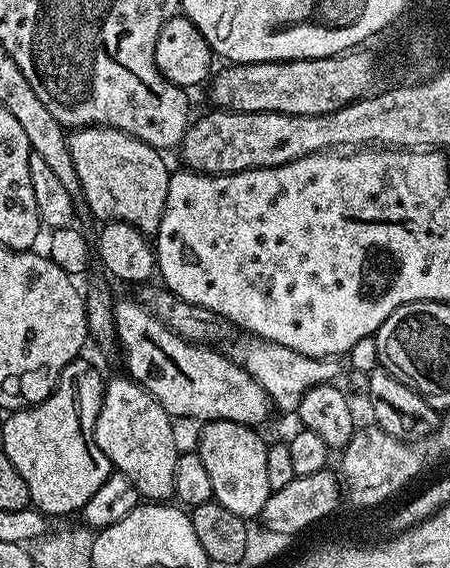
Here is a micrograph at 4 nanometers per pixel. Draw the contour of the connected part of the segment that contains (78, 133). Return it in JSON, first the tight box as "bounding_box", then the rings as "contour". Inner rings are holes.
{"bounding_box":[68,126,172,236],"contour":[[[84,126],[76,129],[74,133],[70,135],[68,141],[68,150],[72,154],[73,164],[76,166],[77,178],[80,180],[80,188],[82,190],[82,201],[87,201],[87,206],[93,213],[99,217],[100,223],[105,222],[124,222],[125,224],[133,224],[140,230],[142,234],[148,236],[154,236],[159,232],[159,225],[161,224],[161,216],[165,212],[165,196],[169,192],[169,180],[172,176],[172,171],[167,170],[167,162],[162,153],[158,150],[154,150],[149,144],[145,144],[141,140],[137,140],[133,136],[129,136],[125,132],[121,132],[117,128],[109,128],[108,126]]]}

